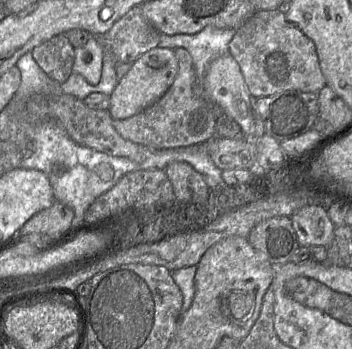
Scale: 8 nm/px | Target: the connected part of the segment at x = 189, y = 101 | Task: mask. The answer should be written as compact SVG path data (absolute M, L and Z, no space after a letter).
M182 47L175 49L179 62L176 78L167 92L153 105L123 120L113 120L113 126L125 140L146 146L152 150L166 150L203 144L215 135L215 107L204 97L194 93L195 70L190 53Z

